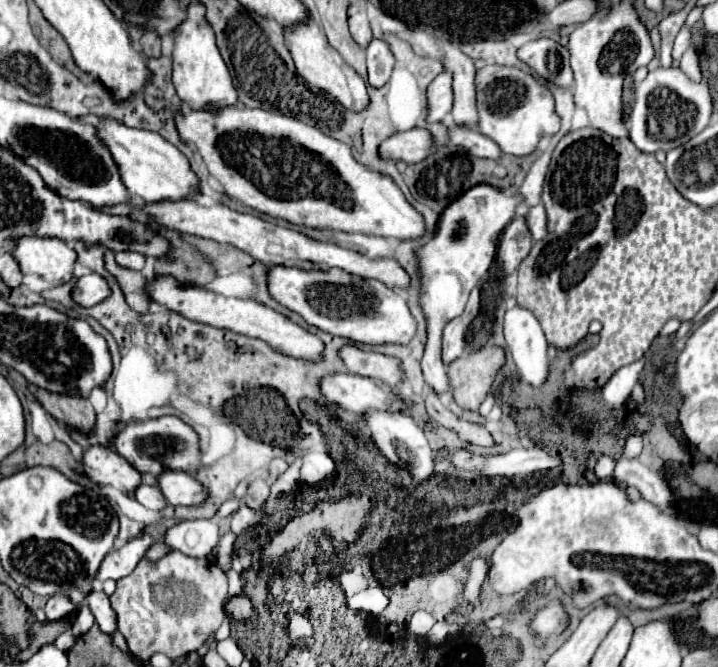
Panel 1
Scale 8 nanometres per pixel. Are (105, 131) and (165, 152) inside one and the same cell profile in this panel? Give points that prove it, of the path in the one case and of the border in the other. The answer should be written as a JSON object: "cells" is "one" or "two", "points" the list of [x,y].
{"cells":"one","points":[[160,148]]}

